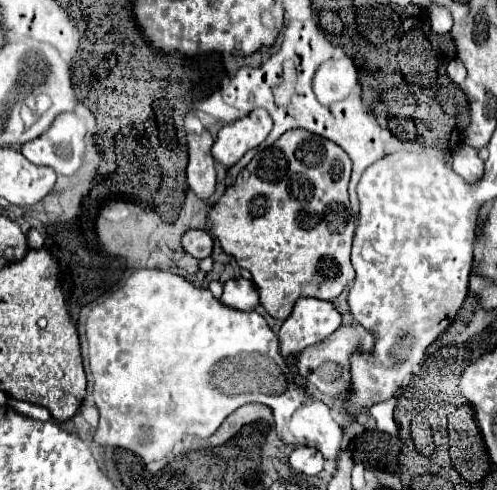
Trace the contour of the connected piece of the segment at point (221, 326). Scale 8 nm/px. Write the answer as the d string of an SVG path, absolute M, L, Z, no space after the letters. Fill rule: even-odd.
M141 268L141 270L135 270L127 278L127 282L123 284L123 288L119 288L119 290L118 288L111 288L109 290L109 296L105 292L105 296L101 296L101 298L97 298L97 300L91 302L91 306L91 312L89 312L87 324L85 324L85 333L87 342L89 342L89 368L91 368L91 374L93 374L93 398L95 398L95 404L99 408L99 416L101 416L99 418L99 426L95 430L95 438L93 438L95 444L99 444L103 448L107 448L109 444L115 446L115 448L127 448L129 452L141 456L145 464L163 462L171 454L175 442L183 440L185 436L209 438L231 412L235 412L239 406L251 402L251 396L267 396L267 406L273 412L273 420L275 420L275 426L277 426L277 436L279 436L279 440L283 444L291 444L291 446L313 446L327 460L335 460L339 456L341 442L343 442L343 428L341 428L341 424L331 416L329 408L321 400L317 400L311 392L307 392L305 388L301 388L297 384L293 372L289 370L285 358L279 352L279 340L277 340L277 336L267 326L267 322L265 322L265 318L261 314L233 310L233 308L221 304L217 298L213 298L213 294L209 290L195 288L185 278L181 278L177 274L171 274L167 270L159 270L159 268Z

